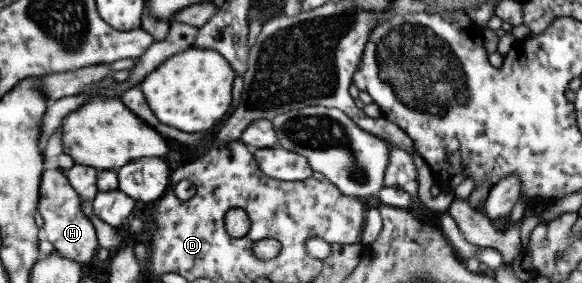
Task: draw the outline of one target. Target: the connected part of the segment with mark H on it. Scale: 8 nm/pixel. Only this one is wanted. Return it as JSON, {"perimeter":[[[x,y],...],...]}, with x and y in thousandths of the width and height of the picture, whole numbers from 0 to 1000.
{"perimeter":[[[101,590],[76,604],[72,693],[65,728],[65,749],[74,770],[70,837],[91,862],[93,883],[101,887],[112,912],[131,919],[144,940],[165,912],[170,848],[167,848],[160,784],[141,735],[141,710],[134,671],[129,671],[120,629],[113,618],[113,604]]]}

